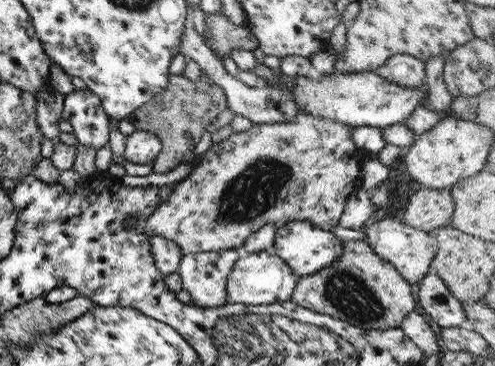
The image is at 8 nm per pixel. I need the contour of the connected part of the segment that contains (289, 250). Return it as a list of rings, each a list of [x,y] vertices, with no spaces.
[[[303,221],[287,222],[279,225],[274,235],[273,246],[270,253],[277,255],[285,262],[298,278],[304,275],[311,275],[322,267],[327,267],[341,256],[341,239],[337,239],[330,231],[323,231],[312,224]]]

